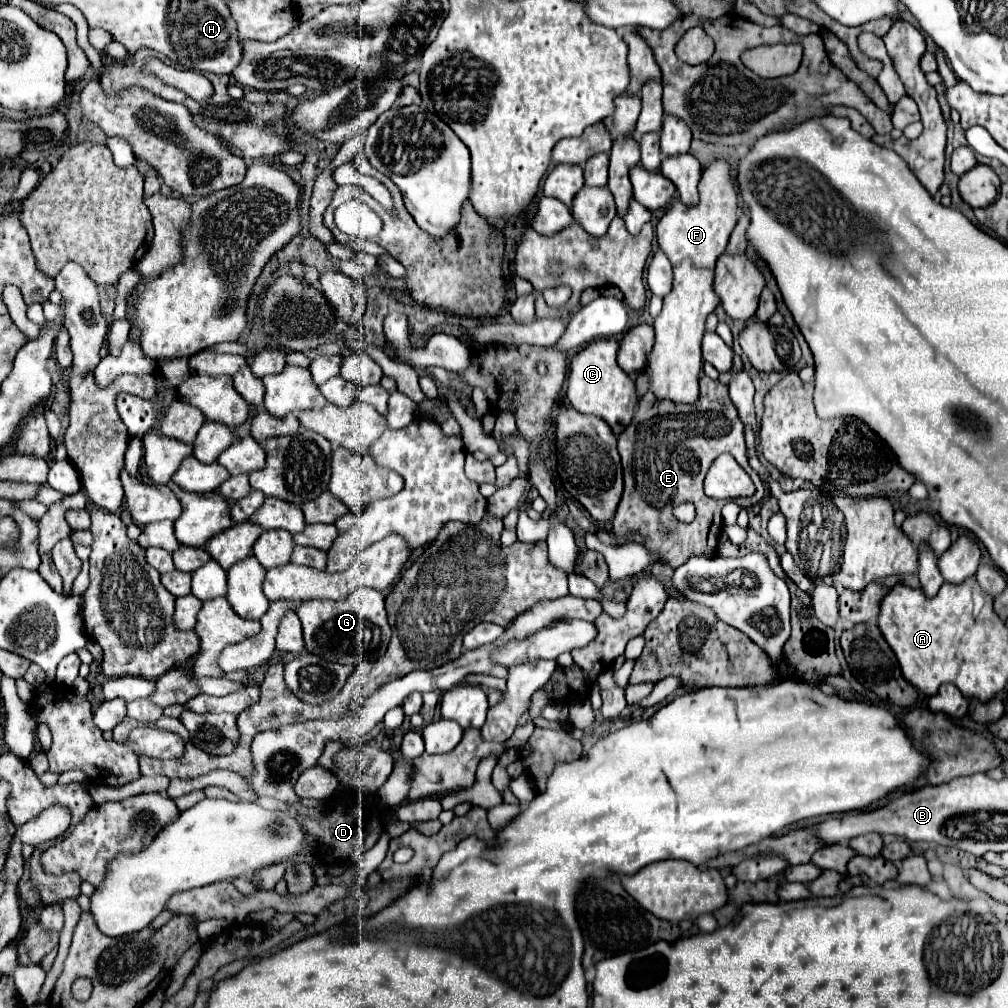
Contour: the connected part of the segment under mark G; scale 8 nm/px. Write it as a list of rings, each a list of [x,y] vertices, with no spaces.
[[[358,588],[346,600],[306,600],[296,608],[296,614],[304,628],[306,650],[332,662],[362,664],[376,660],[390,642],[384,596],[372,588]]]

